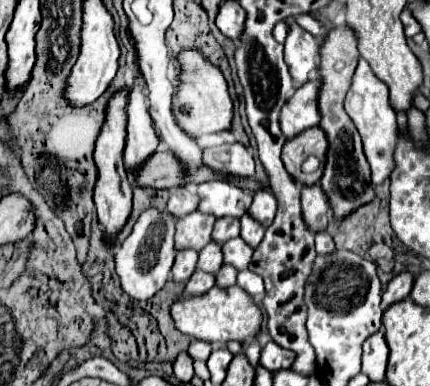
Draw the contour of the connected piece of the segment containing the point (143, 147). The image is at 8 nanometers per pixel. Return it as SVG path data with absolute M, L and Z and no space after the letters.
M139 71L133 79L129 89L129 103L127 103L127 145L125 145L125 167L127 171L135 171L159 145L155 135L151 115L147 111L145 101L145 77Z

